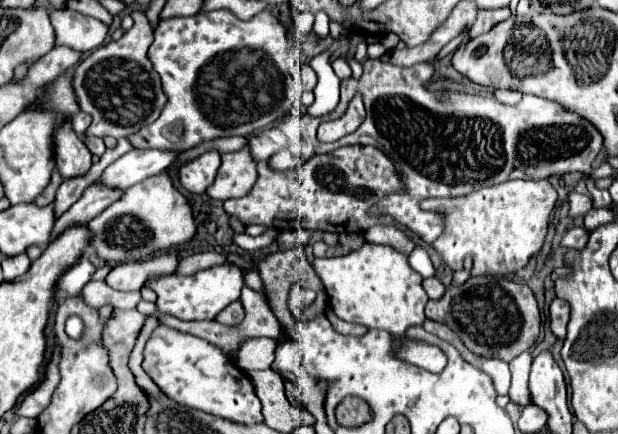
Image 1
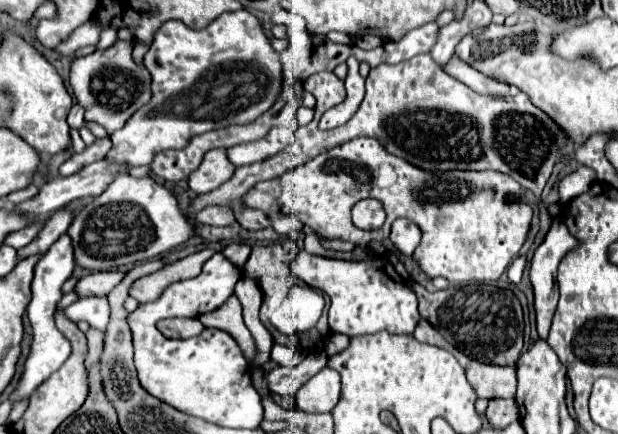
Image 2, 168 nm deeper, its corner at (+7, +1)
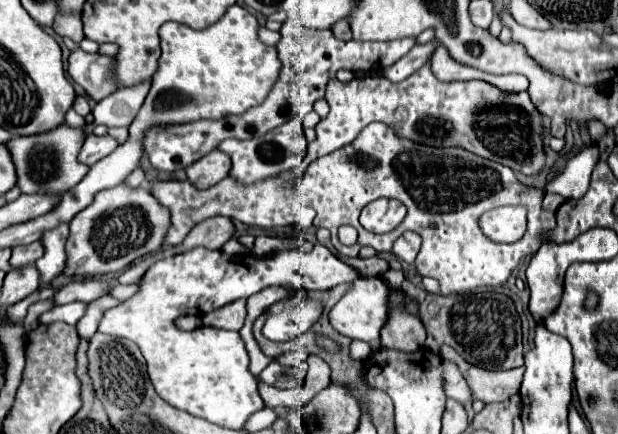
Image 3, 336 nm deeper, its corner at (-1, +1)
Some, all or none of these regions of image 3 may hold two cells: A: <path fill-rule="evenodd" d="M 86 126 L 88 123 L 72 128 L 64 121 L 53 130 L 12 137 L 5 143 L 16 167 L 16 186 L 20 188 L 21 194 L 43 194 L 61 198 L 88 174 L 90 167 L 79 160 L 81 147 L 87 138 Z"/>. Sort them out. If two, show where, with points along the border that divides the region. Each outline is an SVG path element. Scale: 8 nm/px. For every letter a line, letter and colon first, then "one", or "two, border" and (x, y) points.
A: one

